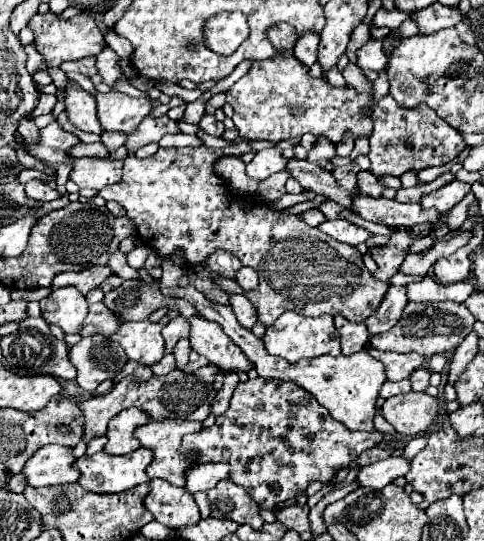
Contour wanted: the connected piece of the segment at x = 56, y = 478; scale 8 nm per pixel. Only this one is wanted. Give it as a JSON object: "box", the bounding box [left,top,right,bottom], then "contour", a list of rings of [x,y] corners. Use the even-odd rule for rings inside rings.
{"box":[21,445,79,487],"contour":[[[45,445],[29,457],[21,473],[25,475],[25,483],[31,487],[75,483],[79,473],[73,467],[73,461],[69,447]]]}

